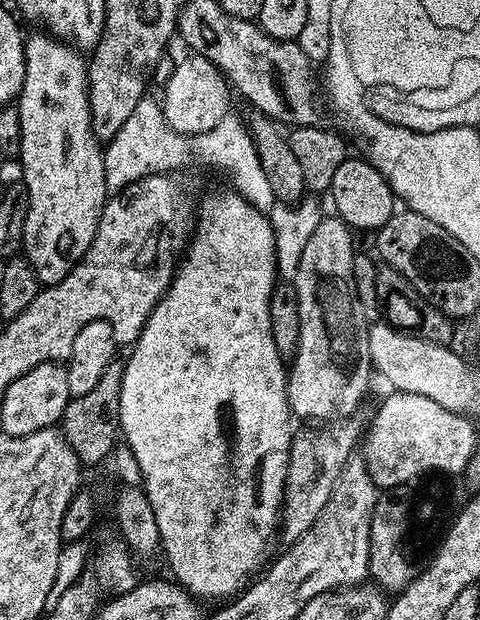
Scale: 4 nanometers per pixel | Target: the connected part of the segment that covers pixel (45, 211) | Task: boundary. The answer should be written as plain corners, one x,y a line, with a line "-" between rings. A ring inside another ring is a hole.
36,31
24,42
24,82
18,98
22,119
22,147
18,164
24,172
22,183
28,192
28,214
24,224
23,256
32,265
41,286
57,285
86,255
96,234
98,219
110,194
103,167
104,149
92,134
90,103
88,102
88,66
85,58
73,46

